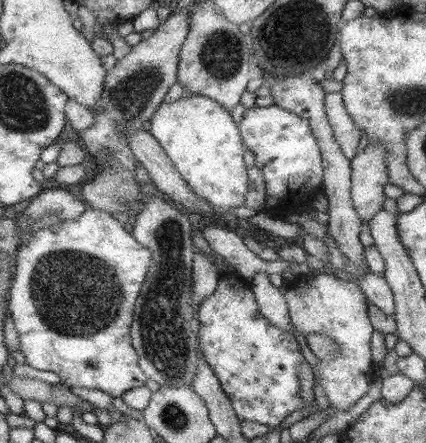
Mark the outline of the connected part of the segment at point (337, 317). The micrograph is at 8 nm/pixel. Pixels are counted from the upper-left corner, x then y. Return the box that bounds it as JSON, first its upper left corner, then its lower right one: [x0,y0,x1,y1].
[285,275,374,411]

